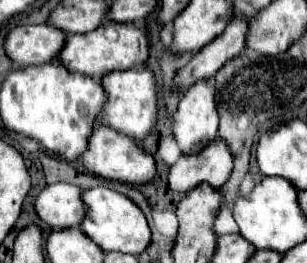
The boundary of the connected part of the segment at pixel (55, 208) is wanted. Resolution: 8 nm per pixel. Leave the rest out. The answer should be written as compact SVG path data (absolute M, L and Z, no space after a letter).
M71 183L47 185L35 201L35 211L53 229L79 227L87 217L83 191Z

